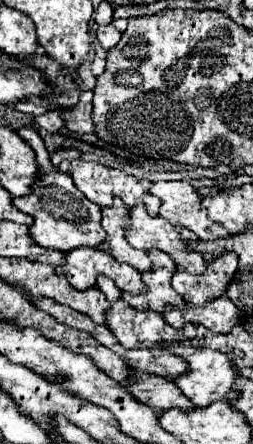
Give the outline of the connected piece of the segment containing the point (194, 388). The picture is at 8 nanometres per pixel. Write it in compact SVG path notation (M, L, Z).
M163 343L163 349L165 351L171 351L173 355L179 355L181 359L187 361L189 369L181 375L177 375L173 379L173 383L183 391L185 397L189 397L195 405L205 405L205 403L213 403L213 401L227 401L227 399L233 399L233 391L231 391L231 385L233 385L233 379L237 375L237 371L233 369L229 357L225 353L219 353L219 351L213 351L213 349L195 349L195 347L187 347L183 343Z

